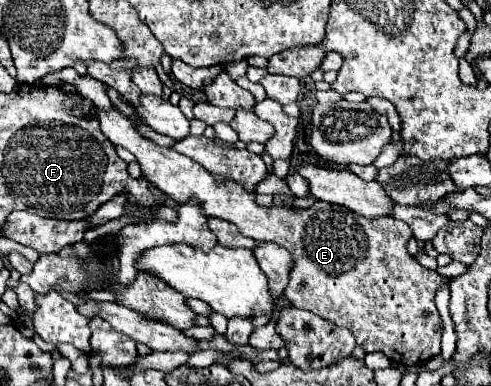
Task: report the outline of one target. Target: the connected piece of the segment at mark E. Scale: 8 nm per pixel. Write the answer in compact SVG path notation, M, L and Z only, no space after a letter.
M59 83L57 87L73 97L75 105L71 107L71 115L99 119L101 133L113 145L131 151L141 165L143 177L165 195L177 203L199 197L201 209L209 217L233 223L245 237L255 241L269 241L285 247L295 261L291 281L285 289L285 297L293 307L317 313L337 327L347 327L357 345L367 353L381 351L399 365L423 365L441 353L441 339L437 333L441 317L433 305L433 297L445 283L445 277L421 267L415 257L407 253L407 241L413 237L409 225L389 215L365 219L341 205L321 201L309 209L261 207L255 203L255 195L245 193L239 185L217 185L213 177L209 177L209 171L189 157L175 149L159 147L143 137L135 123L115 107L109 111L99 109L93 101L81 97L71 83Z

